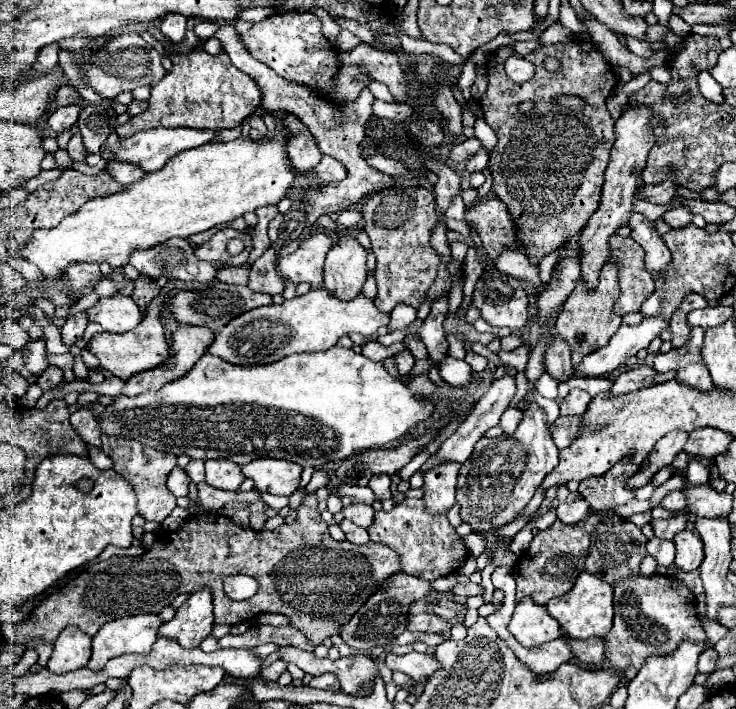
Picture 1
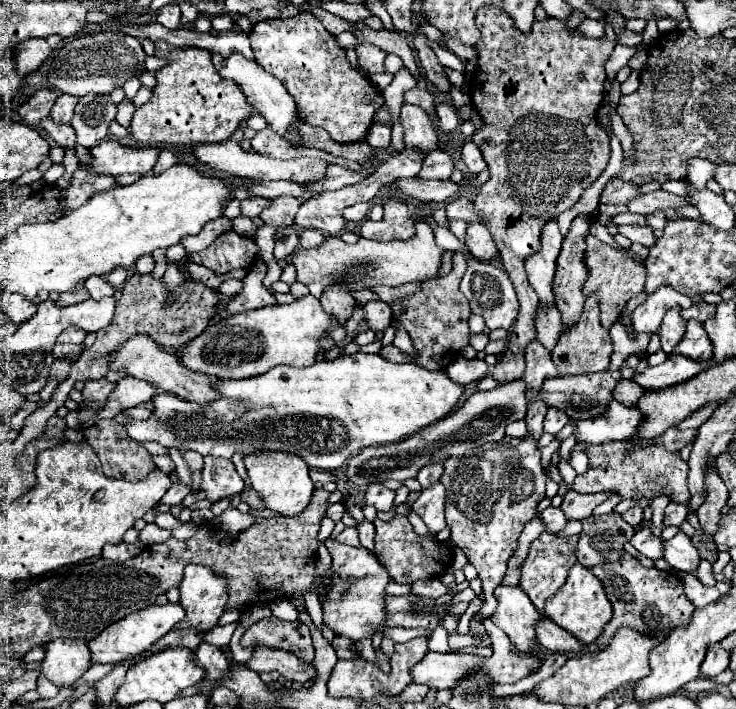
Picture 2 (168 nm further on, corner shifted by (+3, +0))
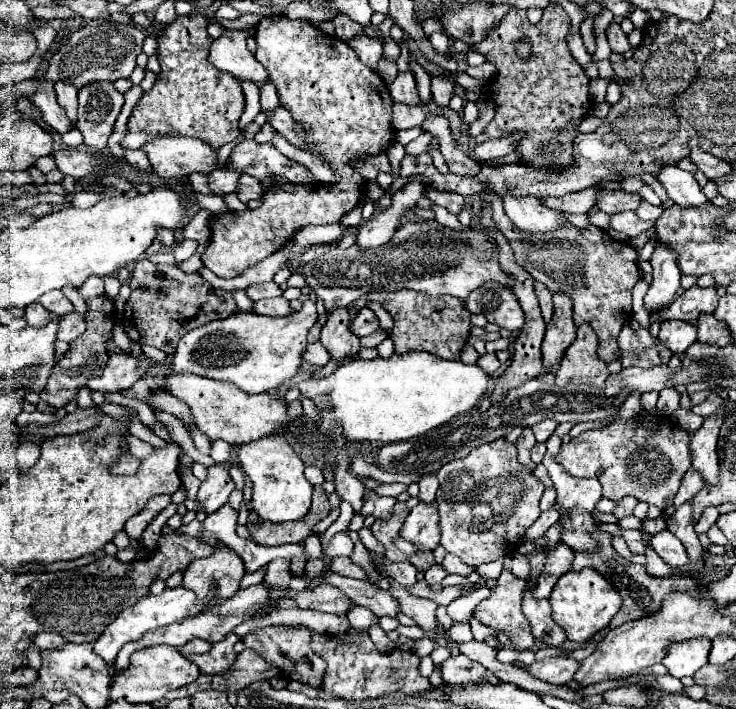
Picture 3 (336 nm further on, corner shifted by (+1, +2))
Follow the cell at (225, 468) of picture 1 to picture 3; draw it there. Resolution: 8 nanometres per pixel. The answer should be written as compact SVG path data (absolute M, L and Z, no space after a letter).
M221 462L209 468L207 480L199 486L199 502L203 504L205 512L211 514L215 510L219 510L223 504L227 504L229 494L235 490L235 482L229 476L229 462Z

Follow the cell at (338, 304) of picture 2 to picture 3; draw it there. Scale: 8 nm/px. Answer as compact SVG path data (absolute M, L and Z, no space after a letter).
M339 308L327 312L327 324L321 330L321 344L329 350L333 360L359 352L359 338L351 334L351 310Z

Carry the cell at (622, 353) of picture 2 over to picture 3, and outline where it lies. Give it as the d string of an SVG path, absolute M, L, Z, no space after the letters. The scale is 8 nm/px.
M693 286L685 294L681 294L669 308L663 308L661 312L651 314L651 322L663 322L667 318L691 322L699 314L713 314L717 308L717 302L719 302L719 296L715 288Z

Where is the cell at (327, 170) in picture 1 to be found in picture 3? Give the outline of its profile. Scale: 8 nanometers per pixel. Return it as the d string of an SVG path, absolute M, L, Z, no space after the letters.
M161 136L145 144L153 170L163 178L189 176L193 172L209 174L217 170L217 150L195 138Z

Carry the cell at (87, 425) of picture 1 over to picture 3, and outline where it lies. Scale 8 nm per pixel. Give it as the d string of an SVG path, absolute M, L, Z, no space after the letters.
M115 352L109 356L109 362L103 368L103 374L99 378L89 378L87 387L91 391L118 393L131 388L141 376L143 372L137 368L137 360L131 358L131 354Z

